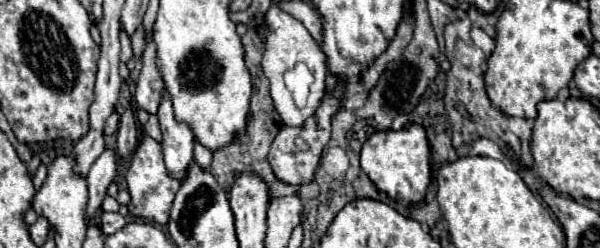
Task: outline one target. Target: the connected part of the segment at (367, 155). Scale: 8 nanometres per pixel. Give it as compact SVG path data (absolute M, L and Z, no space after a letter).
M409 125L399 131L379 131L365 141L361 149L361 169L373 181L379 191L385 191L393 201L419 203L423 201L431 183L431 149L425 129L421 125Z

